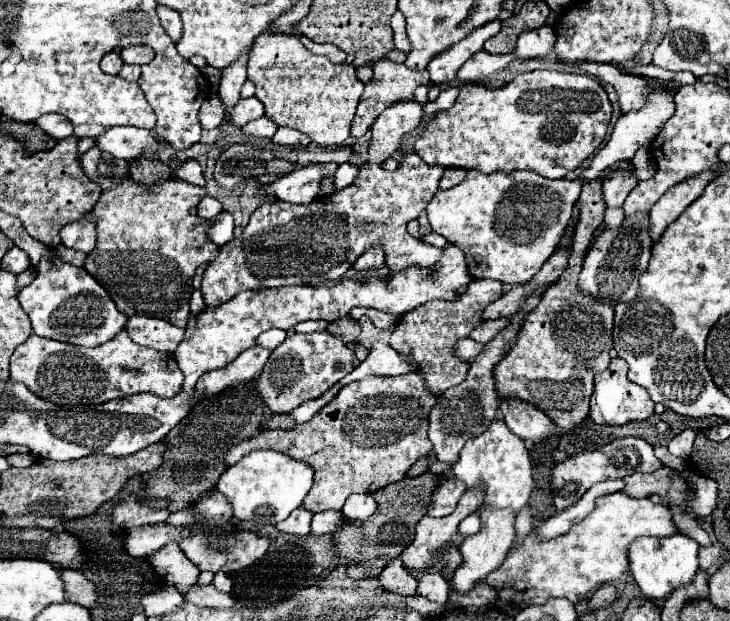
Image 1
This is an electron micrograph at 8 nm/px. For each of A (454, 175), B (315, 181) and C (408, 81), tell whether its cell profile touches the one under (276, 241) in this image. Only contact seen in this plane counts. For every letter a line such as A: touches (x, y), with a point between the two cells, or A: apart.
A: touches (440, 178)
B: touches (298, 203)
C: touches (388, 108)

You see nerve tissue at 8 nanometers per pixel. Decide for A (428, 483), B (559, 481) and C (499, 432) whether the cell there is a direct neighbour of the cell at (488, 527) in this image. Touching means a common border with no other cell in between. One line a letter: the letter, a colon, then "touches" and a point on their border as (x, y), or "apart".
A: apart
B: apart
C: touches (498, 510)

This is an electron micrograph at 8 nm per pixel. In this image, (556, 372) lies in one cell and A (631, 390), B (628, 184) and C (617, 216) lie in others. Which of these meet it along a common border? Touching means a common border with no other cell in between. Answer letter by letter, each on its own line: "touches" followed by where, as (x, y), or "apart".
A: touches (593, 387)
B: touches (602, 195)
C: touches (603, 216)

